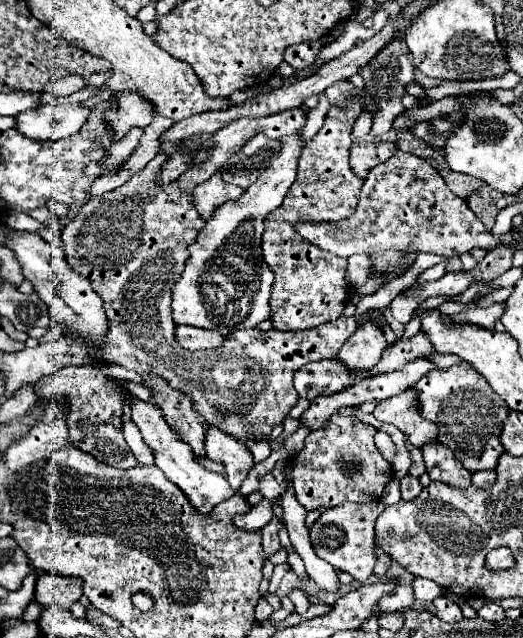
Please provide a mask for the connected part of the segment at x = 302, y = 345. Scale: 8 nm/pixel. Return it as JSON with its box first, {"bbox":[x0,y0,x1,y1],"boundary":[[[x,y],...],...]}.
{"bbox":[62,108,356,440],"boundary":[[[292,108],[284,110],[266,118],[238,118],[230,122],[226,128],[218,130],[214,136],[210,136],[210,158],[204,164],[194,164],[190,170],[186,170],[178,180],[170,182],[168,186],[154,186],[156,174],[160,172],[162,162],[166,160],[164,154],[158,154],[154,160],[148,162],[144,170],[134,174],[124,186],[106,192],[102,196],[92,198],[80,208],[80,214],[62,230],[62,242],[64,252],[70,268],[78,272],[80,276],[88,278],[98,296],[104,300],[104,310],[108,314],[108,336],[104,338],[102,356],[112,362],[118,362],[124,368],[144,372],[150,376],[162,378],[172,390],[178,390],[192,400],[192,408],[212,426],[220,428],[222,432],[234,436],[238,440],[247,440],[250,434],[254,438],[270,434],[276,424],[282,424],[286,414],[292,406],[298,402],[298,392],[294,390],[292,378],[294,372],[316,360],[334,358],[340,350],[340,346],[354,334],[356,322],[350,316],[340,316],[334,322],[326,322],[322,326],[302,330],[302,332],[278,332],[278,330],[236,330],[234,334],[228,334],[226,342],[214,350],[204,352],[188,352],[178,346],[178,340],[174,338],[176,324],[170,316],[170,296],[172,286],[180,278],[184,264],[188,260],[188,246],[194,242],[198,232],[204,226],[202,216],[194,208],[192,190],[208,180],[212,174],[216,174],[224,162],[236,154],[254,134],[262,132],[268,138],[284,138],[288,134],[298,132],[306,124],[306,110],[304,108]]]}

